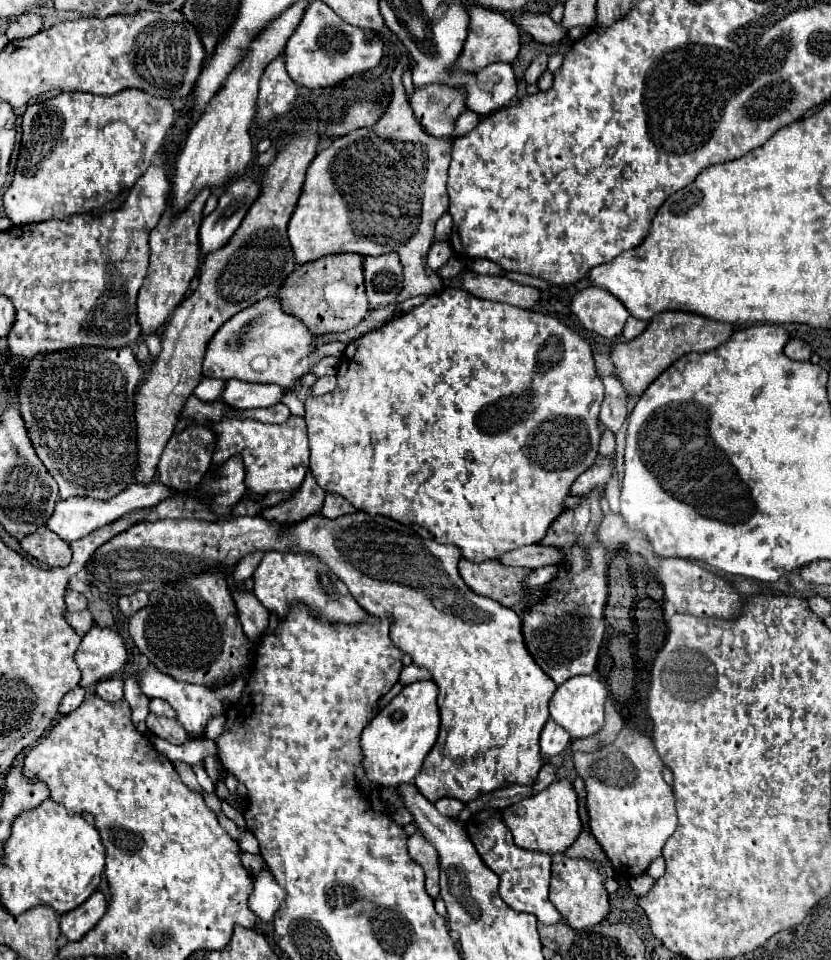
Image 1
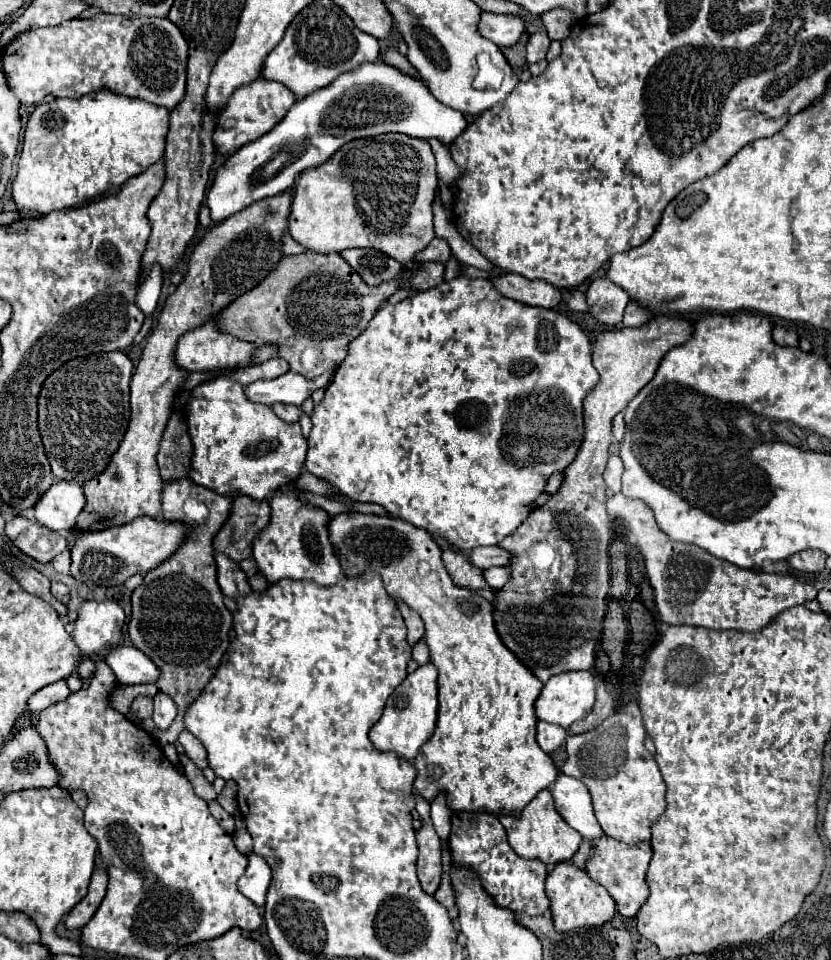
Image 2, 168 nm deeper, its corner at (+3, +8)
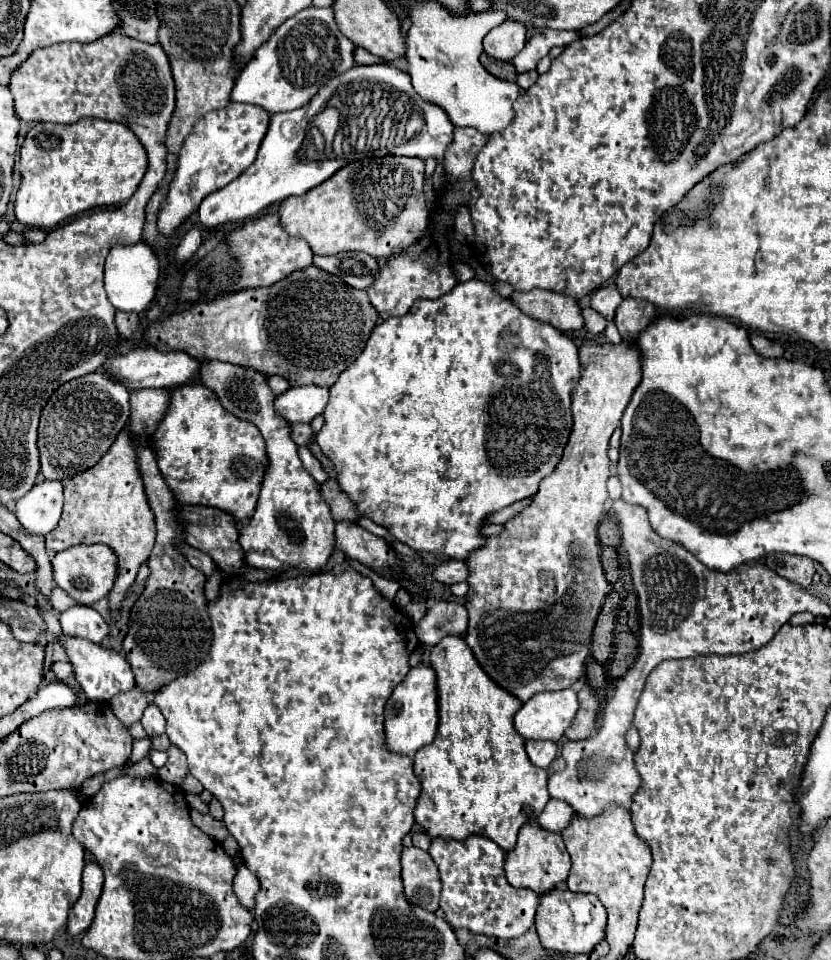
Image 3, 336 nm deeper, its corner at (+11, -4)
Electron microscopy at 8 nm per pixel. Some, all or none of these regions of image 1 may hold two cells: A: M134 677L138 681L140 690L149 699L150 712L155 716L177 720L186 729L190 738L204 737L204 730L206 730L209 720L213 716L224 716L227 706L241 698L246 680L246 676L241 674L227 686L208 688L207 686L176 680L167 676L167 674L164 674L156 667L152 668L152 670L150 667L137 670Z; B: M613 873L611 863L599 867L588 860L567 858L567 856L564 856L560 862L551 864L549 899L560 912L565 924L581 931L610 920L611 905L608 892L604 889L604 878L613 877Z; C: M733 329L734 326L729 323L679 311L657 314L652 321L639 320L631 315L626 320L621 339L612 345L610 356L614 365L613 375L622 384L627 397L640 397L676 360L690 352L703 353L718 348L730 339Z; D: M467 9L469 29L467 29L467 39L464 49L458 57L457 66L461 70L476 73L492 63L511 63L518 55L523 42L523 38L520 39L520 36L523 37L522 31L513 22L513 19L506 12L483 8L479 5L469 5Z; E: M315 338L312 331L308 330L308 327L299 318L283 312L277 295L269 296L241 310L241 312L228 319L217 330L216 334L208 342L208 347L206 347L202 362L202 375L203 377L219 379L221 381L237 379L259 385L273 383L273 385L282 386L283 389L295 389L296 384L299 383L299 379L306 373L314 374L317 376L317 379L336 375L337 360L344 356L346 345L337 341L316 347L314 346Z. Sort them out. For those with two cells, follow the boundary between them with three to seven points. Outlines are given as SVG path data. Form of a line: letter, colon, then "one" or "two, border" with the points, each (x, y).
A: two, border (149, 701), (156, 697), (163, 699), (175, 711), (175, 718)
B: one
C: two, border (649, 321), (643, 331), (630, 340), (620, 339)
D: one
E: two, border (336, 360), (332, 356), (326, 355), (310, 372)

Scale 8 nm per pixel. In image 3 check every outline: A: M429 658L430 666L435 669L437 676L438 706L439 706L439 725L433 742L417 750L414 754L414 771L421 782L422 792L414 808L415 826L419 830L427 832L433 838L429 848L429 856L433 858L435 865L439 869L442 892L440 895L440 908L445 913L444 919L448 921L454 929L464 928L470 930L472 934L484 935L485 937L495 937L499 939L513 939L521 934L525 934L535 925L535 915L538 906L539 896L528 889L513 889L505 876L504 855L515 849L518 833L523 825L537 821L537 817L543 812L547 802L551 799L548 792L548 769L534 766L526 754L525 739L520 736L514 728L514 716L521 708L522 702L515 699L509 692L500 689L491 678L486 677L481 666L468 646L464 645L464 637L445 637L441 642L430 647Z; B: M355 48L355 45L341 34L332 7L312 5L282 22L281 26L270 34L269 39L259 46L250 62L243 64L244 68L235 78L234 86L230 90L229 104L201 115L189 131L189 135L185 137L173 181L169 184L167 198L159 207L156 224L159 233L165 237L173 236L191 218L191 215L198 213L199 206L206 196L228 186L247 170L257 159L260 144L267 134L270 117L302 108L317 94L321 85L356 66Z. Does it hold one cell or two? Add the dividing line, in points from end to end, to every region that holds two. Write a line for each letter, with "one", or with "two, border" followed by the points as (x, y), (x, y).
A: two, border (433, 839), (445, 837), (462, 840), (474, 834), (484, 835), (505, 853)
B: two, border (229, 101), (252, 104), (262, 108), (271, 115)

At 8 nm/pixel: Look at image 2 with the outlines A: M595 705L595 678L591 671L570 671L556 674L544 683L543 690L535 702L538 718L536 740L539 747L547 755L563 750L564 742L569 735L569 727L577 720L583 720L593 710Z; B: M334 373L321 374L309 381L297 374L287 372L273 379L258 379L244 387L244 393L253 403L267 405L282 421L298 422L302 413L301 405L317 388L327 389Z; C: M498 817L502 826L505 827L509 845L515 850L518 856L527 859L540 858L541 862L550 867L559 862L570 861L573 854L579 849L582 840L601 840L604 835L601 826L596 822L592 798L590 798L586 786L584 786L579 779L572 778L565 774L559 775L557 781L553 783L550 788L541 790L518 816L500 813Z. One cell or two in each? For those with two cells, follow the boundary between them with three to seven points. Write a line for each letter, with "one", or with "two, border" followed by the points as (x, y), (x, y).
A: two, border (538, 721), (550, 721), (567, 729)
B: two, border (269, 406), (273, 402), (278, 401), (293, 403), (299, 407)
C: two, border (550, 788), (556, 810), (584, 838)

